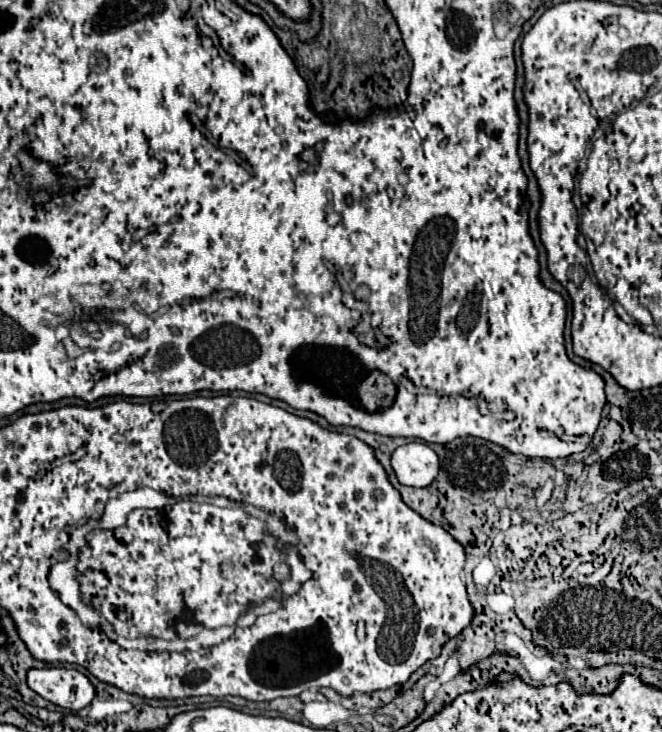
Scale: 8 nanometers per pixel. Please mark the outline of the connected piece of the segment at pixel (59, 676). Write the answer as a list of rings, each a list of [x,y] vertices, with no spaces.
[[[33,667],[27,671],[27,685],[43,699],[69,711],[79,711],[87,707],[95,697],[95,687],[77,669]]]

